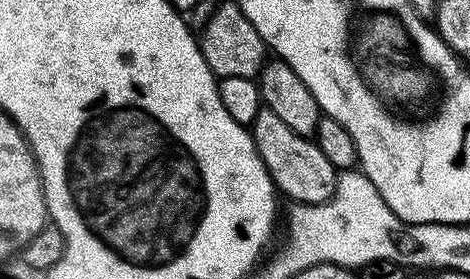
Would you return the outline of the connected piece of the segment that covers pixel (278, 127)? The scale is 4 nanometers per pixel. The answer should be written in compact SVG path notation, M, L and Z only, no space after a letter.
M262 107L261 112L253 119L251 135L261 161L267 166L269 177L273 179L276 191L282 197L290 196L291 201L298 205L318 205L332 200L336 194L336 184L339 175L338 169L327 162L323 150L315 142L306 142L296 136L270 108Z

